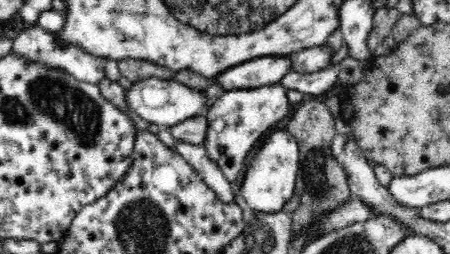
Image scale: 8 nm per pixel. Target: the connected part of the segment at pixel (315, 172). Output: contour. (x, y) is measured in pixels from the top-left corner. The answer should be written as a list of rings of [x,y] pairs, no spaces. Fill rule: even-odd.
[[[306,97],[291,114],[291,119],[286,129],[297,139],[299,143],[299,172],[295,182],[295,196],[300,201],[299,208],[293,212],[293,225],[291,226],[291,238],[303,230],[305,226],[313,222],[317,216],[321,216],[327,210],[337,208],[339,204],[345,204],[351,196],[348,187],[348,176],[339,160],[332,157],[330,148],[335,132],[335,119],[325,103]]]

